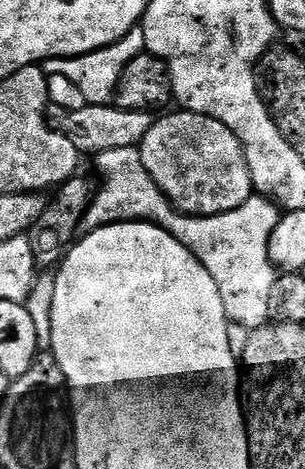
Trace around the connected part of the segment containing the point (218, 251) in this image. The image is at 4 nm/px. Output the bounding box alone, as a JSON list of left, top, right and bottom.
[80,147,279,332]

